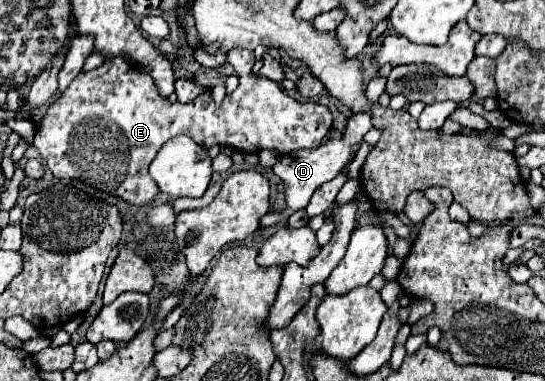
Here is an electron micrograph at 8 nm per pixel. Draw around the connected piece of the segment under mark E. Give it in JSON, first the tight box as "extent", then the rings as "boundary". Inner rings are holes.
{"extent":[33,50,331,206],"boundary":[[[231,50],[227,54],[227,60],[231,66],[239,66],[239,86],[235,92],[227,94],[217,106],[209,92],[201,94],[189,104],[169,104],[169,100],[163,98],[159,90],[155,90],[155,80],[149,74],[143,74],[141,70],[131,70],[131,62],[127,62],[125,58],[107,58],[99,68],[81,72],[67,86],[67,90],[49,104],[43,120],[39,122],[33,144],[45,158],[47,168],[53,172],[55,178],[83,180],[103,192],[123,198],[129,204],[141,206],[149,204],[159,192],[155,180],[149,176],[149,164],[157,156],[161,146],[175,136],[185,134],[203,148],[219,144],[231,146],[245,154],[259,152],[263,148],[285,154],[289,150],[315,148],[323,142],[331,128],[331,112],[327,106],[321,106],[317,102],[297,102],[287,96],[277,82],[267,78],[255,78],[251,72],[253,52],[249,50]]]}

